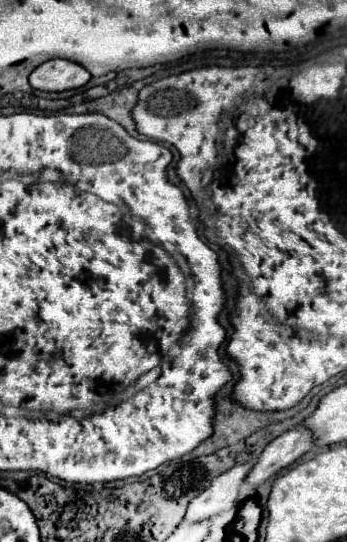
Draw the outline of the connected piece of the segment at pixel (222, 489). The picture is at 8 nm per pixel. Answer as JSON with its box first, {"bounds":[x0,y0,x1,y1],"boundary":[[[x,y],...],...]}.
{"bounds":[185,461,255,521],"boundary":[[[249,461],[243,465],[235,465],[233,469],[221,473],[203,493],[199,493],[189,503],[185,519],[187,521],[201,521],[201,519],[209,519],[221,511],[235,507],[239,487],[247,479],[253,465],[255,465],[255,461]]]}

